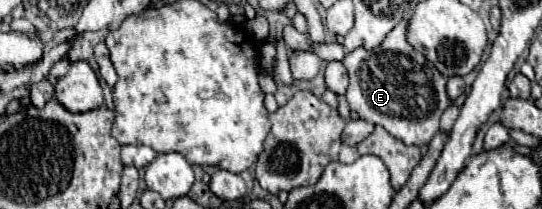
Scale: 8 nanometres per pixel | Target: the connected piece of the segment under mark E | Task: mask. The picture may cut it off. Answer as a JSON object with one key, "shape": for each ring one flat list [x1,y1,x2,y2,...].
{"shape":[[402,19,372,51,356,47,344,55,342,63,348,69,350,85,346,99,360,119,382,125,390,135,402,139,406,145,426,145,438,133,438,121,450,105,446,95,446,77,424,59,406,39,408,19]]}

